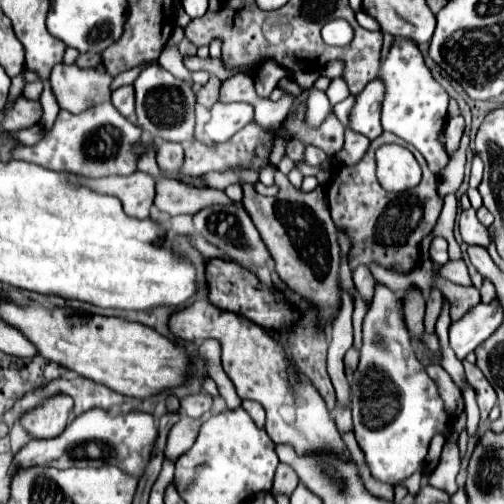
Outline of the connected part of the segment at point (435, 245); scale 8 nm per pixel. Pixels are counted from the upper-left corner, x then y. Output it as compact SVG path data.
M435 238L433 242L431 242L431 248L429 248L429 252L431 252L431 258L435 260L435 262L439 262L439 264L445 264L447 260L449 260L449 256L447 256L447 240L445 238Z

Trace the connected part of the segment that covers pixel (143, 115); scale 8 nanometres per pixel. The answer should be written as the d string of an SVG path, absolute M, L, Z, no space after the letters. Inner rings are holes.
M157 62L141 70L135 80L135 116L137 126L141 126L153 140L173 140L191 142L195 124L195 88L189 80L179 80L161 68Z

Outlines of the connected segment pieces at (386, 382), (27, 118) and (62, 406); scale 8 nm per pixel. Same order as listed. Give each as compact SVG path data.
M385 284L375 286L371 308L363 320L363 348L361 348L359 366L351 382L351 410L355 422L355 438L361 450L365 452L373 476L389 484L405 480L413 472L417 472L423 458L427 456L431 438L435 434L449 432L451 414L445 410L437 384L425 374L423 364L415 358L415 352L409 344L409 332L405 330L405 322L401 316L399 298Z
M21 96L21 98L7 110L7 114L3 116L1 124L3 124L3 128L9 130L9 132L19 132L19 130L23 130L23 128L31 128L31 126L39 124L41 114L43 114L43 110L41 110L39 100L27 100L27 98Z
M55 394L47 398L41 406L27 410L21 416L21 424L35 438L53 438L59 436L69 424L71 408L73 408L73 400L69 396Z

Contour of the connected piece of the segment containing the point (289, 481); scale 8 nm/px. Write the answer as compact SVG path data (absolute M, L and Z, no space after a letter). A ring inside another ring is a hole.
M279 464L271 492L273 494L277 494L277 492L291 494L297 484L299 484L299 480L297 480L297 474L293 472L293 468L289 468L289 464Z

